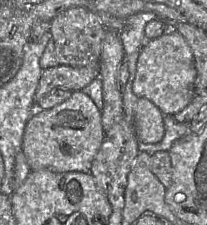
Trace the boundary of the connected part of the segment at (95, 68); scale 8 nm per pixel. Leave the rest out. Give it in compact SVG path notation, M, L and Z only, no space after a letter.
M99 62L91 63L84 67L71 67L58 65L42 70L41 78L35 93L35 109L37 103L48 93L55 89L82 91L100 75Z

